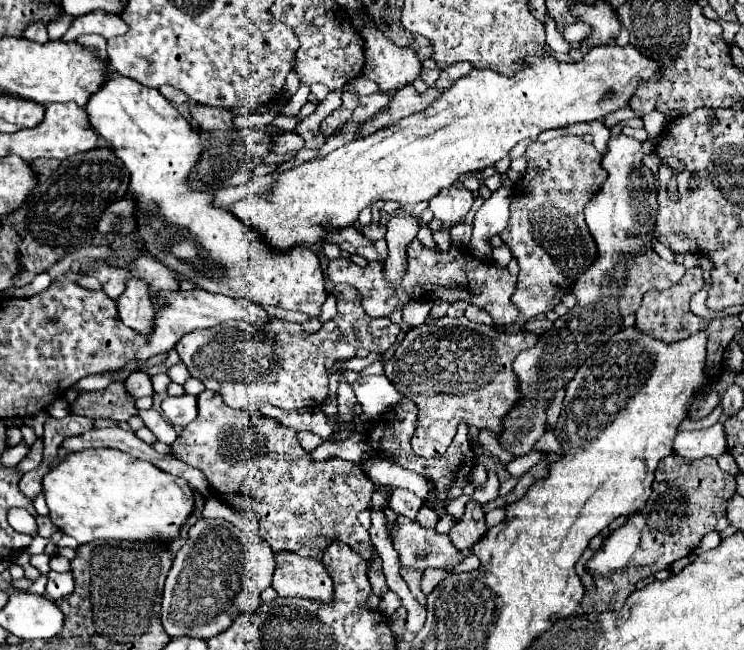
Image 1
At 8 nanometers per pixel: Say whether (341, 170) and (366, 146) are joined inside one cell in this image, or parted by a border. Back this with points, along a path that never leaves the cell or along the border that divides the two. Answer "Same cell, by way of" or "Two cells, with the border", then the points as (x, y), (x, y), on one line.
Same cell, by way of (351, 155)

